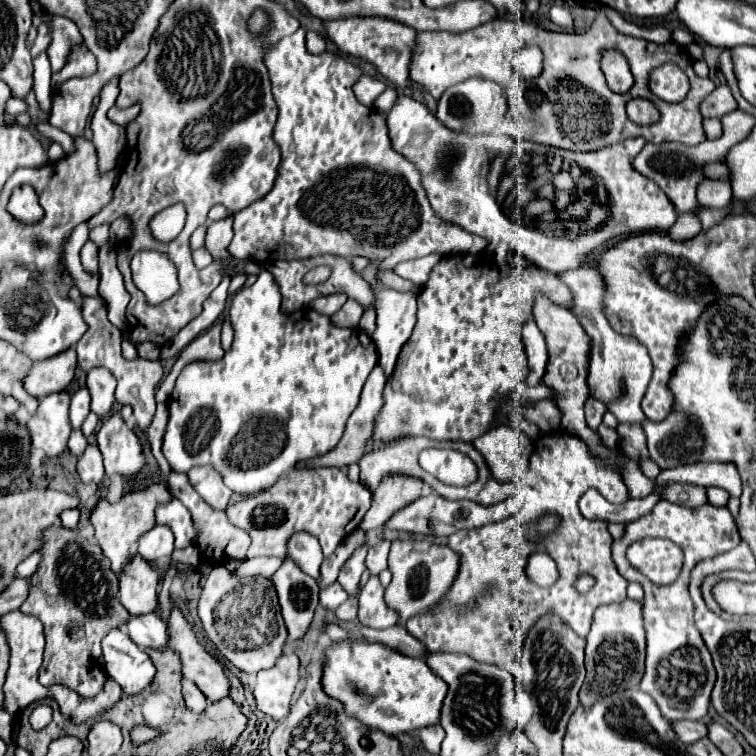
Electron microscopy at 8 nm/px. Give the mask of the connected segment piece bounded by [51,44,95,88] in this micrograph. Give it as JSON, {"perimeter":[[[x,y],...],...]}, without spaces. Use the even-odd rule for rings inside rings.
{"perimeter":[[[83,44],[83,46],[75,48],[75,50],[71,52],[65,68],[63,68],[61,72],[53,74],[51,86],[53,86],[53,88],[59,88],[59,86],[61,86],[65,80],[69,80],[69,78],[89,76],[89,74],[93,74],[93,72],[95,72],[95,56],[93,56],[93,54],[85,48],[85,44]]]}

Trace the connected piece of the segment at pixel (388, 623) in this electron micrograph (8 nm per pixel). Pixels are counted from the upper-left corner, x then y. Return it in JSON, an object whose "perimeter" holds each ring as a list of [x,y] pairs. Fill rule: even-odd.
{"perimeter":[[[371,576],[369,582],[359,592],[359,614],[357,620],[375,630],[385,630],[397,624],[399,614],[391,610],[383,598],[383,586],[379,584],[377,576]]]}

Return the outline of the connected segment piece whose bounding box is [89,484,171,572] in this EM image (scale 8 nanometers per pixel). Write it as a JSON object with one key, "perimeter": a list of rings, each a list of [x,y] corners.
{"perimeter":[[[151,484],[145,490],[137,490],[137,492],[127,492],[119,502],[109,502],[107,498],[101,498],[91,516],[89,522],[95,528],[95,538],[103,550],[103,556],[111,562],[111,570],[113,572],[121,572],[123,564],[127,564],[127,560],[131,558],[131,546],[149,530],[155,526],[155,506],[161,502],[171,500],[167,486],[163,484]]]}

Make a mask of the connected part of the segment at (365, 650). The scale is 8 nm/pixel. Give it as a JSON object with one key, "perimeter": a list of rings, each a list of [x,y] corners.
{"perimeter":[[[351,638],[333,642],[325,648],[321,686],[329,698],[343,702],[347,716],[353,716],[367,728],[381,730],[389,736],[437,724],[447,692],[445,682],[429,670],[425,660],[407,658],[379,642]]]}

